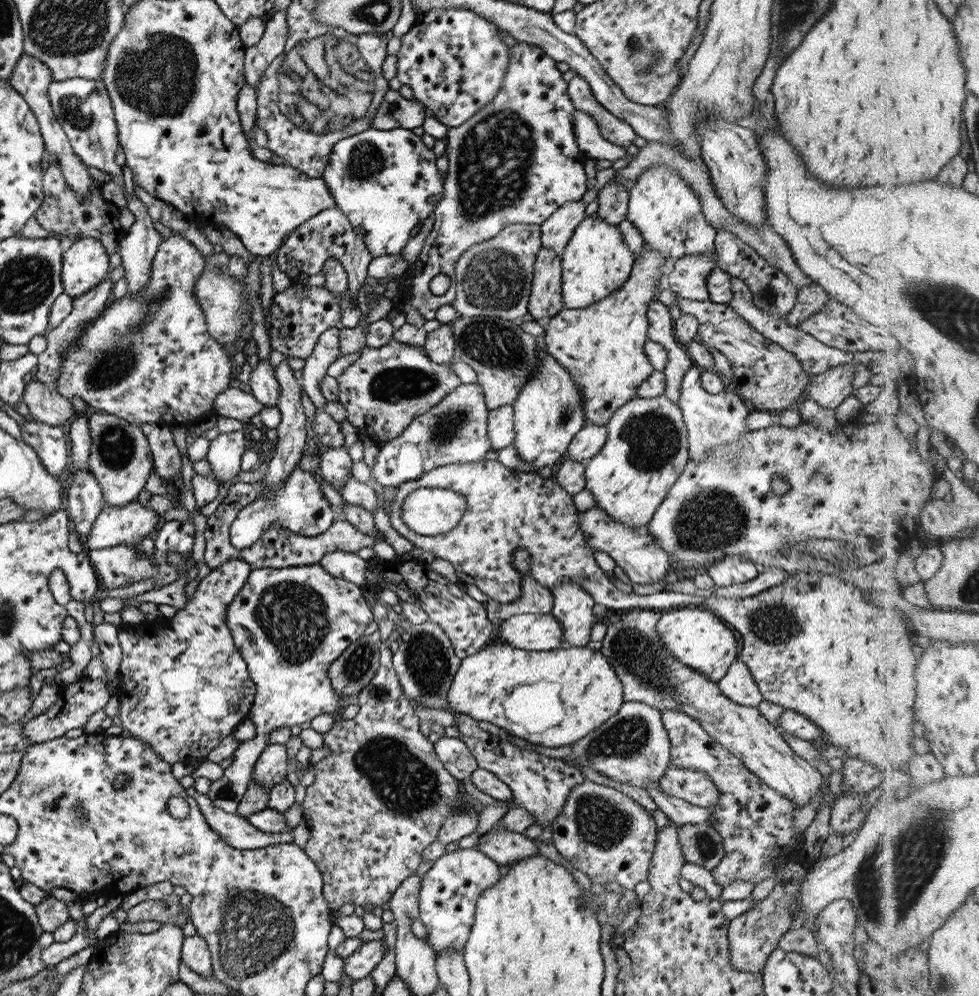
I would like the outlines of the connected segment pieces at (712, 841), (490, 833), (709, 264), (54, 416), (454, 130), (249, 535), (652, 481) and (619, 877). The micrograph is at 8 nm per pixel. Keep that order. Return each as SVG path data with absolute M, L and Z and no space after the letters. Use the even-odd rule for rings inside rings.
M703 823L682 824L678 827L677 838L686 862L708 871L719 864L723 856L722 838L712 826Z
M489 829L477 838L475 847L501 867L529 859L537 853L533 840L508 829Z
M716 252L683 255L676 258L667 276L668 289L679 298L704 301L708 299L705 277L716 266Z
M31 380L22 392L22 401L31 416L48 426L67 424L73 419L74 410L67 399L59 396L52 385Z
M518 41L515 45L508 46L508 63L503 77L502 88L499 89L498 94L491 102L487 103L481 110L478 110L475 114L471 115L463 124L456 127L448 127L445 140L444 156L447 160L447 171L443 180L443 193L440 201L434 206L431 215L433 218L433 225L429 235L425 237L423 247L417 256L417 260L409 265L404 274L407 274L410 278L404 278L406 282L397 287L398 294L405 294L409 296L412 307L415 307L417 312L425 320L431 320L435 318L435 311L439 306L443 304L451 304L455 296L455 290L453 286L452 272L456 260L466 251L468 246L478 243L479 241L489 240L492 236L498 234L503 228L507 228L509 224L537 224L541 225L555 210L558 210L566 202L580 199L582 195L587 191L586 180L587 176L583 170L586 157L584 153L579 150L575 143L575 135L572 127L572 112L574 111L573 105L566 95L566 82L561 79L561 73L555 69L555 61L547 56L539 46L532 43ZM437 274L446 274L449 277L449 288L441 296L433 296L429 291L428 283Z
M297 464L278 489L263 491L236 514L228 530L229 542L239 550L247 548L272 526L280 526L297 536L317 536L325 532L334 520L335 515L319 487L319 482L313 477L313 472L303 471Z
M664 392L654 397L635 395L613 412L605 424L605 432L607 435L603 446L584 465L584 489L593 494L597 502L595 507L602 508L607 516L629 528L644 525L650 521L651 515L667 496L668 490L683 472L683 467L689 459L686 429L681 411Z
M584 780L576 784L567 795L559 814L550 826L551 842L555 850L575 870L587 874L596 890L604 887L622 887L633 891L635 884L646 880L652 849L656 841L656 830L651 813L638 802L609 786Z

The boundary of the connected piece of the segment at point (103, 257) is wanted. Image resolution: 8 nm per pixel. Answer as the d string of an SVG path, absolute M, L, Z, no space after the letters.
M80 238L62 253L60 280L62 293L79 298L93 290L108 271L108 254L96 238Z

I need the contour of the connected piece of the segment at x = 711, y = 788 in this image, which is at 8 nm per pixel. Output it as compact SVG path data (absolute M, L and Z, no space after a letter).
M673 765L668 766L656 783L663 792L703 808L711 806L718 795L715 785L703 773Z

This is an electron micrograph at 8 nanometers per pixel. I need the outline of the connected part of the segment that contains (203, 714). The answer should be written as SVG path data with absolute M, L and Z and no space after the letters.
M231 559L224 562L219 568L213 568L205 575L197 584L196 591L193 592L191 598L186 599L183 608L175 611L172 618L157 618L153 621L142 621L139 624L122 624L118 628L117 642L121 649L121 661L118 669L117 692L114 694L119 701L119 722L121 727L128 730L130 735L139 737L143 742L147 741L149 746L160 756L163 762L167 762L170 766L176 762L190 765L198 765L206 761L206 756L219 744L219 741L226 736L231 735L235 726L248 716L254 700L255 688L253 681L249 679L246 664L243 658L239 656L239 652L233 646L231 634L225 625L225 611L227 605L234 599L239 592L245 579L249 576L251 567L247 562L242 560Z

